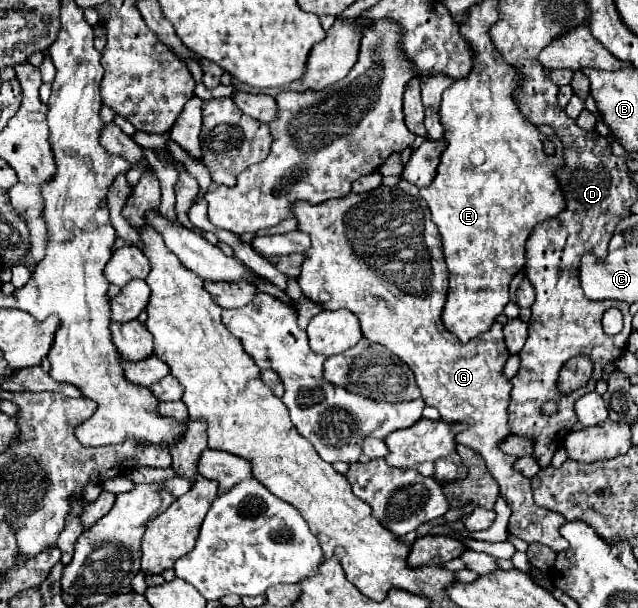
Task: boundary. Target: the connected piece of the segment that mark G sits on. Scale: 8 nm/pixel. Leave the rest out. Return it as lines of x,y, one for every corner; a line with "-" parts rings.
400,180
394,190
380,186
370,194
348,194
346,198
338,198
334,202
324,202
322,206
312,206
308,202
294,204
294,216
300,224
300,230
310,234
312,248
306,252
306,262
300,272
300,288
306,296
310,296
324,310
340,310
346,308
356,314
362,326
364,338
386,346
390,352
398,354
414,372
416,382
422,390
422,398
428,406
438,408
444,422
466,422
468,432
460,432
456,442
478,452
488,472
498,482
500,495
512,505
512,514
508,522
508,534
526,540
528,544
540,542
554,552
564,552
568,542
560,536
560,526
566,522
562,514
536,506
532,500
530,478
514,468
518,456
504,454
500,444
512,434
508,426
508,402
510,402
510,380
502,374
510,352
504,344
502,324
494,324
488,334
482,334
468,344
458,342
454,334
444,330
440,314
446,302
446,264
442,254
440,234
430,220
430,210
426,210
426,202
422,202
420,190

